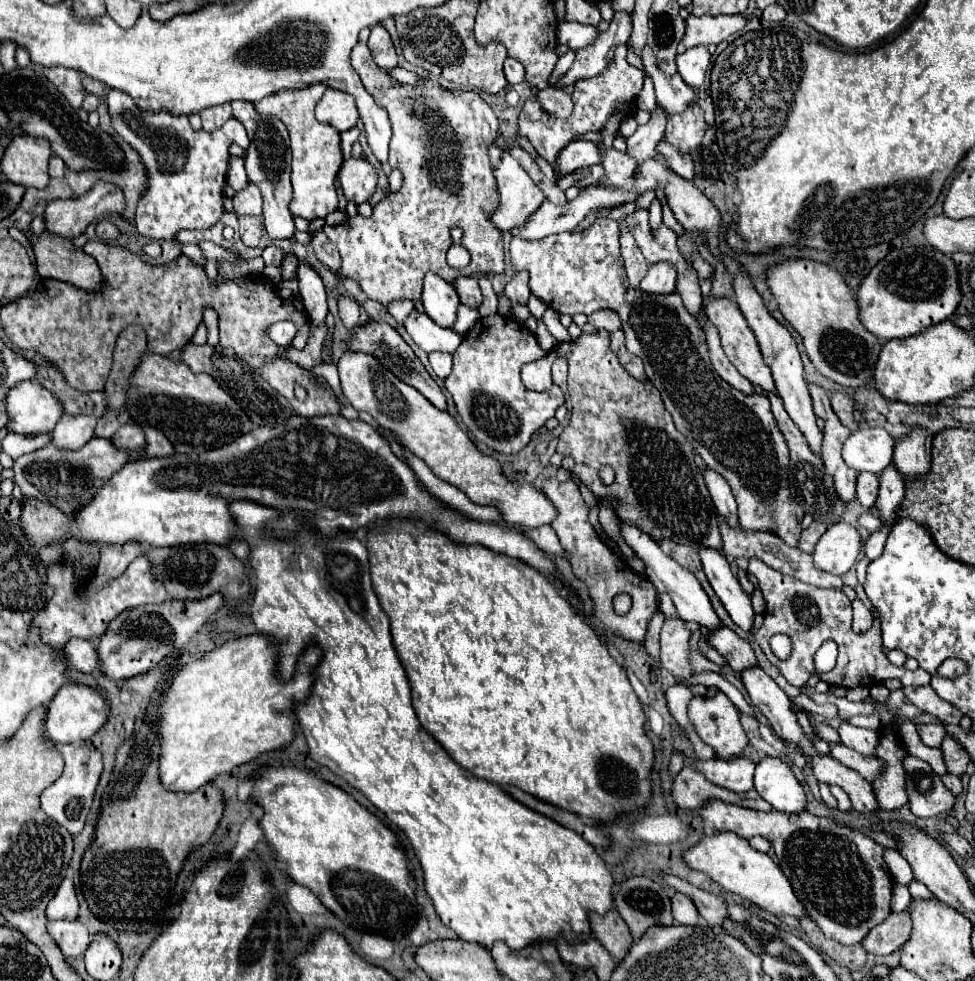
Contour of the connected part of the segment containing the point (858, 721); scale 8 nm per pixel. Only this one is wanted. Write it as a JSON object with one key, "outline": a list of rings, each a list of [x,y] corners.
{"outline":[[[877,714],[870,716],[854,716],[848,721],[852,725],[856,725],[858,727],[868,727],[868,729],[876,729],[876,731],[878,731],[878,727],[880,727],[880,717]]]}

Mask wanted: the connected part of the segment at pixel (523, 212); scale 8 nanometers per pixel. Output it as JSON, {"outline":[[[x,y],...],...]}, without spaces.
{"outline":[[[490,145],[488,153],[490,153],[490,163],[492,163],[492,169],[494,169],[494,175],[498,181],[498,189],[500,189],[500,205],[498,205],[496,213],[492,215],[492,221],[498,225],[498,229],[510,231],[510,229],[516,229],[518,225],[524,225],[530,219],[530,215],[542,205],[542,201],[546,197],[508,151],[498,149],[496,145]]]}

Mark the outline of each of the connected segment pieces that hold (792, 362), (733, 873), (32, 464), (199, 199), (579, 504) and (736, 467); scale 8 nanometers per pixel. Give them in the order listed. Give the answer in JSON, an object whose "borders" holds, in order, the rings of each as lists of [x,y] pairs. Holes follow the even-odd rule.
{"borders":[[[[724,257],[726,259],[726,265],[728,265],[728,271],[730,275],[734,277],[734,299],[740,307],[740,311],[744,313],[746,321],[750,323],[750,329],[754,331],[756,339],[758,339],[758,345],[762,349],[762,355],[764,355],[764,361],[768,363],[768,367],[772,369],[772,377],[774,377],[774,383],[776,383],[776,389],[778,389],[778,395],[782,397],[784,401],[784,409],[786,413],[790,415],[790,419],[804,431],[808,443],[810,443],[810,449],[820,455],[820,447],[822,447],[822,431],[818,429],[816,425],[816,415],[812,411],[812,399],[810,399],[810,393],[808,393],[808,385],[802,377],[802,359],[800,359],[800,353],[796,349],[796,341],[794,337],[790,335],[790,331],[778,323],[764,307],[762,303],[762,297],[754,291],[750,279],[746,273],[740,271],[740,267],[736,265],[736,261],[732,261],[730,257]]],[[[716,833],[716,835],[704,835],[702,841],[684,853],[684,861],[696,869],[708,873],[710,879],[714,879],[722,889],[740,895],[742,899],[750,901],[762,911],[768,911],[770,915],[778,919],[794,919],[802,921],[806,917],[806,911],[802,909],[802,903],[794,895],[794,889],[788,881],[788,877],[782,873],[782,869],[772,861],[770,855],[760,853],[750,847],[750,843],[736,833]]],[[[92,437],[82,449],[76,451],[58,449],[56,445],[46,445],[14,461],[14,481],[20,485],[26,497],[46,501],[62,509],[64,513],[74,513],[74,509],[82,507],[68,507],[68,497],[94,497],[96,489],[106,485],[106,481],[110,481],[110,477],[118,469],[122,469],[126,461],[138,461],[144,455],[146,455],[144,449],[136,449],[134,453],[130,453],[130,449],[118,449],[112,443],[112,439],[104,437]]],[[[110,91],[108,95],[108,105],[110,105],[110,115],[112,115],[112,127],[114,131],[130,143],[140,157],[144,159],[148,167],[148,189],[138,201],[138,213],[136,213],[136,227],[140,235],[146,235],[150,239],[158,241],[172,241],[178,231],[186,229],[186,221],[192,217],[194,229],[210,229],[214,227],[220,217],[224,215],[224,183],[226,183],[226,171],[228,171],[228,159],[230,159],[230,145],[236,143],[240,147],[248,147],[248,135],[246,129],[236,121],[230,119],[222,129],[216,129],[212,133],[206,131],[194,131],[188,123],[188,117],[174,117],[168,113],[168,109],[160,111],[142,111],[136,107],[136,103],[122,91]]],[[[554,477],[544,479],[542,481],[542,491],[556,505],[556,509],[560,511],[560,515],[552,523],[552,527],[556,531],[562,547],[570,555],[570,565],[572,565],[574,573],[590,589],[590,595],[592,595],[592,601],[594,601],[594,617],[598,621],[602,621],[614,633],[618,633],[618,635],[622,635],[622,637],[626,637],[626,639],[630,639],[634,643],[644,643],[648,621],[654,615],[654,611],[658,609],[658,599],[656,599],[654,585],[646,577],[630,571],[630,567],[622,559],[618,559],[606,543],[602,543],[602,539],[596,535],[596,531],[592,529],[592,525],[588,521],[590,507],[582,499],[580,489],[578,489],[578,485],[574,481],[560,483]],[[620,593],[626,593],[626,595],[632,597],[632,607],[630,607],[630,611],[626,615],[618,615],[614,611],[614,605],[612,605],[614,597],[620,595]]],[[[598,217],[592,227],[582,232],[564,232],[538,241],[524,241],[524,237],[514,237],[510,243],[510,255],[516,271],[526,269],[530,273],[530,291],[554,311],[574,317],[576,313],[592,315],[598,309],[612,309],[620,315],[622,331],[626,337],[626,349],[644,361],[646,377],[660,391],[662,401],[666,409],[672,413],[678,431],[686,435],[686,439],[692,443],[696,453],[706,461],[706,465],[716,473],[720,473],[732,487],[732,493],[738,503],[740,527],[746,531],[774,533],[790,547],[798,547],[804,511],[790,497],[788,445],[774,421],[768,397],[760,393],[744,395],[742,391],[730,387],[714,371],[708,359],[704,327],[696,317],[692,317],[686,311],[678,291],[666,297],[654,297],[650,293],[642,293],[640,289],[628,287],[618,237],[620,237],[618,223],[606,217]]]]}

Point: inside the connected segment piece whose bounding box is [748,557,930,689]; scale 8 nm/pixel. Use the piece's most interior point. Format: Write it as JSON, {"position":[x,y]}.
{"position":[808,618]}

